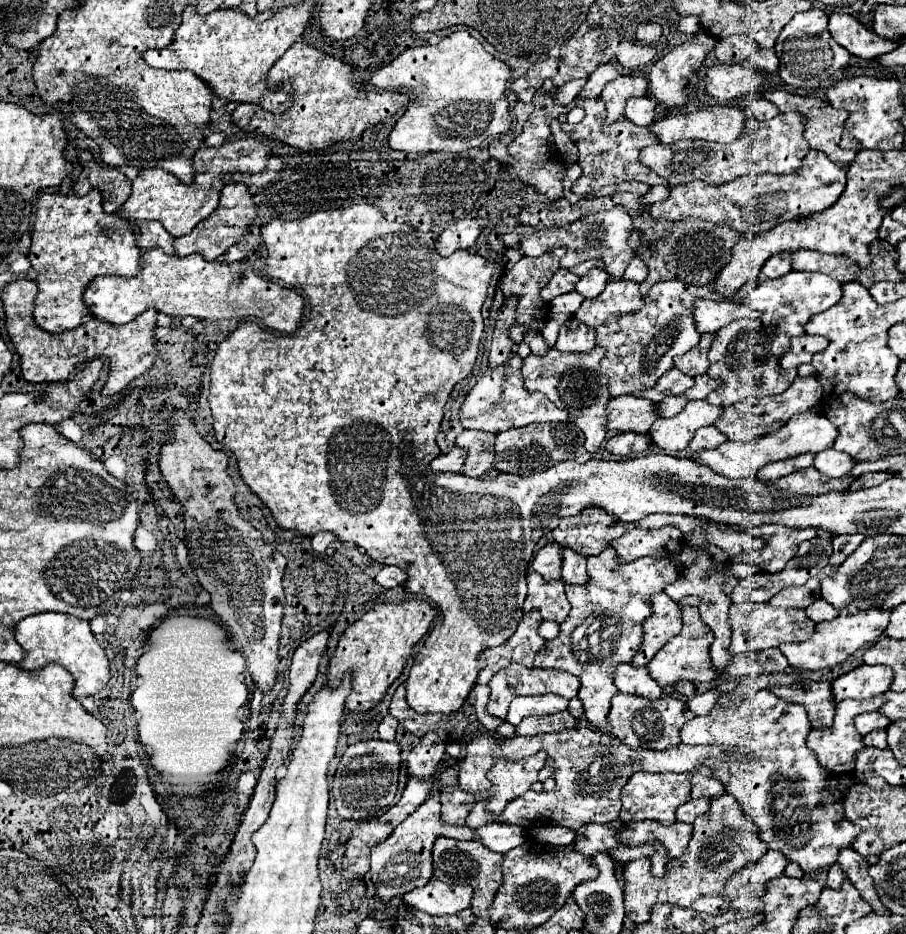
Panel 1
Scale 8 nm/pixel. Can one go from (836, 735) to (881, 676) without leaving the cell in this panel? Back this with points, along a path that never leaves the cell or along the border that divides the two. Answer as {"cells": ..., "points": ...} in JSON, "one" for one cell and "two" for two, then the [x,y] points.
{"cells":"two","points":[[835,704],[838,704],[846,699],[866,701],[868,699],[873,699],[878,695],[885,694]]}

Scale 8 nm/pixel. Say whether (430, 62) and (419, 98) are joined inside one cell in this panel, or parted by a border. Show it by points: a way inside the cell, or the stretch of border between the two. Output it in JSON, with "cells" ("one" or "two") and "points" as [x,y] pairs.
{"cells":"one","points":[[419,79]]}

